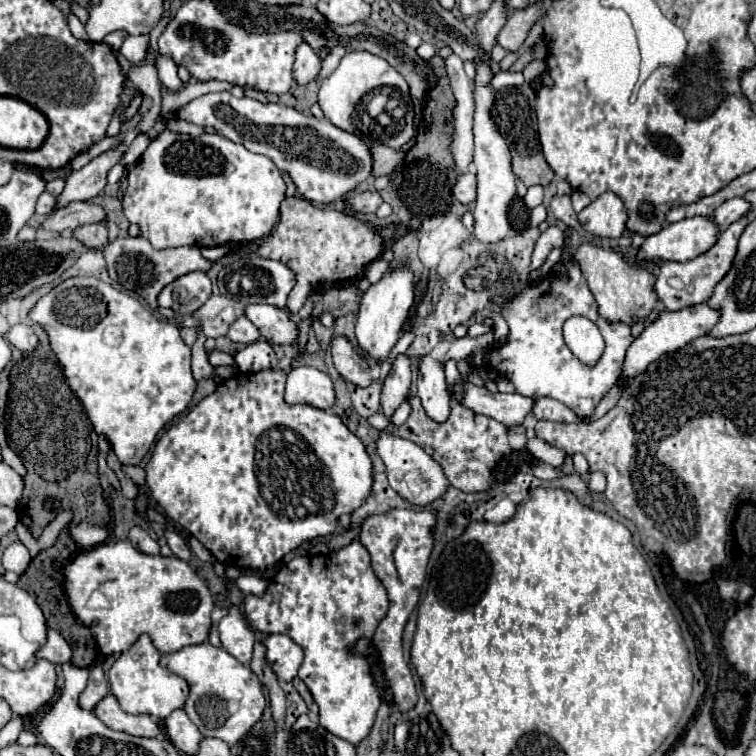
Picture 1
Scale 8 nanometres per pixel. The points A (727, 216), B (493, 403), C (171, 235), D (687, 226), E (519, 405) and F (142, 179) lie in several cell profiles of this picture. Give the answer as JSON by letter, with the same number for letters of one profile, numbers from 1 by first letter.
{"A":1,"B":2,"C":3,"D":4,"E":2,"F":3}

